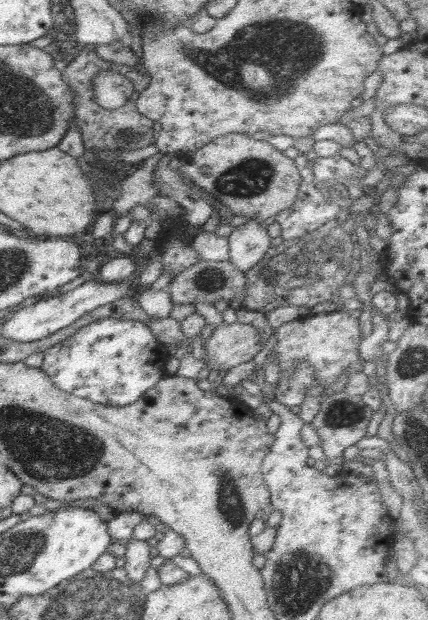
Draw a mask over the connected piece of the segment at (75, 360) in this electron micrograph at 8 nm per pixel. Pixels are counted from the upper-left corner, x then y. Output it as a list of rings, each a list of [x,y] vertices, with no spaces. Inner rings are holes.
[[[103,317],[46,349],[39,367],[54,385],[92,403],[127,406],[136,403],[167,375],[168,349],[153,336],[147,323]]]

